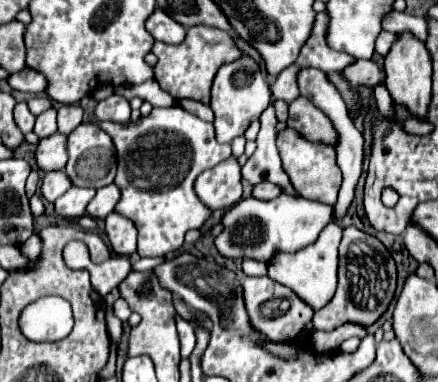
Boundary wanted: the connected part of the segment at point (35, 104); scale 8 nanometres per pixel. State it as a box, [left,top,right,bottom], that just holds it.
[28,94,52,114]

